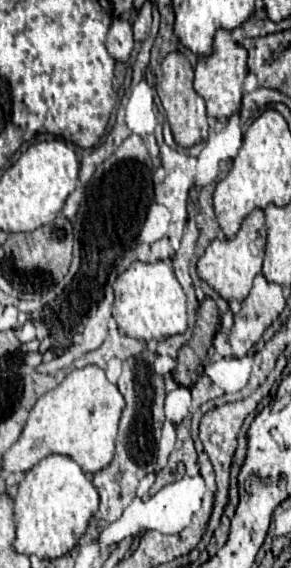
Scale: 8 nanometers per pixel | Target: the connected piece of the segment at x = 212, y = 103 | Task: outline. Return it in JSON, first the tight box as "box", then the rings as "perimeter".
{"box":[194,28,248,120],"perimeter":[[[220,28],[214,36],[214,50],[210,56],[200,56],[198,64],[196,64],[196,74],[194,74],[194,90],[204,98],[206,102],[206,110],[208,116],[216,118],[216,120],[226,120],[230,118],[242,102],[242,94],[244,94],[244,78],[248,74],[248,66],[246,66],[246,50],[236,44],[230,36],[228,30]]]}

